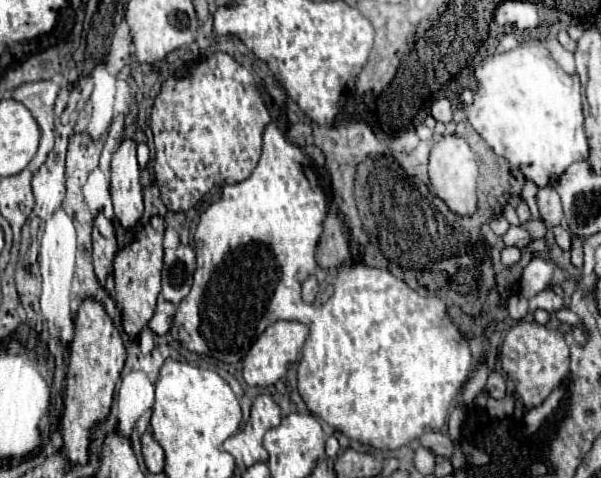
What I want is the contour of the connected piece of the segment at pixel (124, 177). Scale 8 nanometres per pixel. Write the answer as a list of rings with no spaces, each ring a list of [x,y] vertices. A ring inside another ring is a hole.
[[[124,139],[112,157],[112,205],[114,215],[124,229],[134,227],[142,213],[142,185],[140,185],[140,169],[136,161],[136,143],[132,139]]]

